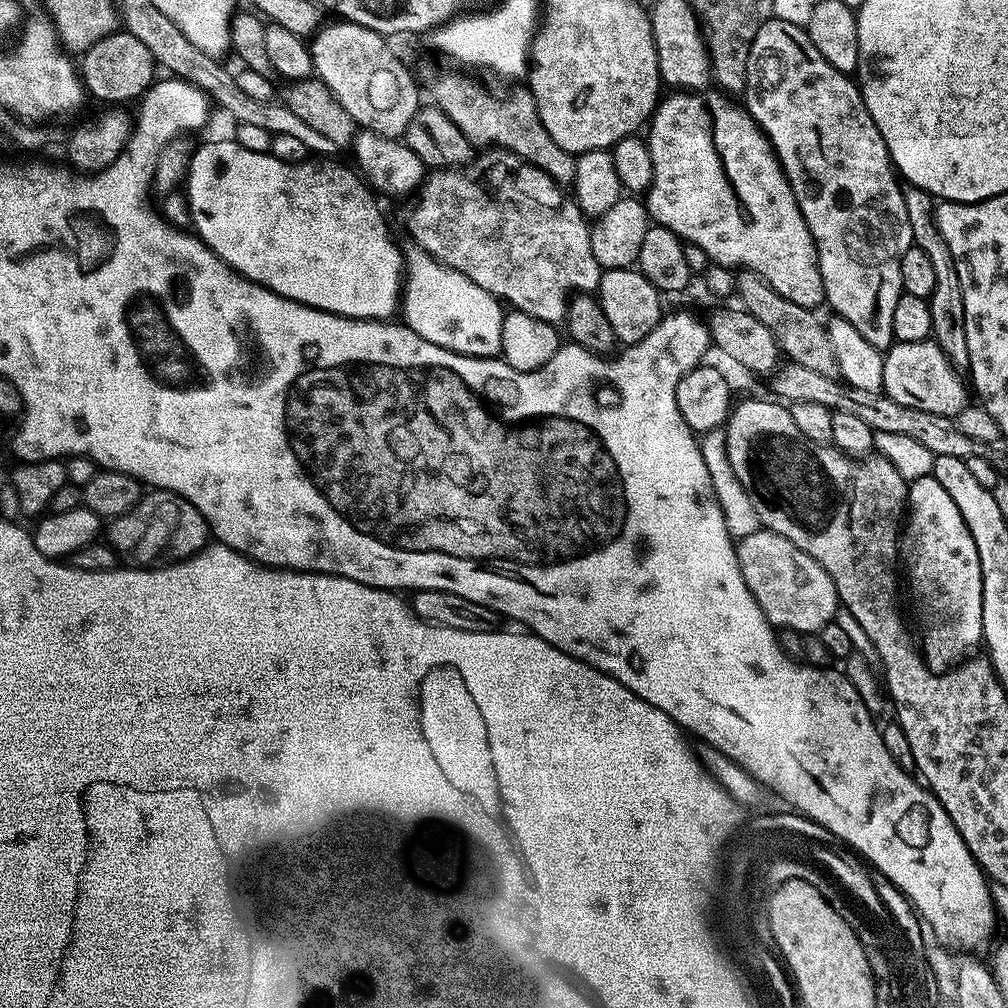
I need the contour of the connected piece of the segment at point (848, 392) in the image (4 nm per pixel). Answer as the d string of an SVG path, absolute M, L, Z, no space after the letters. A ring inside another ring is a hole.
M794 362L783 363L772 375L770 388L771 395L784 402L796 403L798 401L817 402L826 405L833 412L842 412L863 420L875 433L906 434L914 438L922 446L926 446L932 454L944 457L958 457L967 459L971 456L986 456L987 445L966 437L958 431L955 421L951 417L940 416L932 411L916 410L913 407L902 406L894 402L882 392L870 392L850 387L839 379L822 376L818 371L809 370ZM783 364L785 364L783 366Z

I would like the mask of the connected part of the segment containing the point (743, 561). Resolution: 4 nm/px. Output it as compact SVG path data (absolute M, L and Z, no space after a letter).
M757 530L739 537L736 557L750 594L754 594L758 606L762 606L762 614L777 629L816 634L835 621L838 597L830 574L810 554L798 550L794 542L767 530Z

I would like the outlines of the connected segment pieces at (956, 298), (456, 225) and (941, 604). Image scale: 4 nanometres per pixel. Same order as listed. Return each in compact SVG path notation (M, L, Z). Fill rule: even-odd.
M908 186L904 188L904 201L906 202L906 218L910 218L913 245L920 248L922 254L926 254L926 258L930 258L930 266L934 268L934 290L928 300L934 343L948 355L948 361L956 365L957 369L967 369L968 351L964 329L964 307L958 282L958 270L954 270L954 260L950 258L950 250L934 223L933 197L920 188Z
M484 150L463 170L456 170L456 178L445 179L441 173L429 173L418 190L419 201L409 212L406 224L413 240L421 247L419 249L425 255L431 256L437 263L444 265L445 268L458 270L462 274L466 274L475 285L481 286L486 291L492 288L489 294L504 302L509 300L512 303L511 307L513 309L530 314L547 324L559 325L565 319L570 299L564 295L564 288L571 288L574 294L597 291L603 269L600 267L597 259L594 258L594 252L590 247L589 238L591 229L583 212L580 211L579 205L571 201L560 204L559 198L552 195L552 189L554 189L554 183L551 177L540 168L528 164L527 161L516 156L515 153L505 150ZM510 180L528 180L528 186L524 186L524 188L522 186L520 188L512 188L510 186ZM444 184L448 187L448 194L442 193L442 186Z
M931 474L920 476L915 482L908 484L906 519L902 528L903 531L898 536L898 556L902 561L903 575L905 572L912 583L912 600L916 603L917 614L920 615L918 647L929 670L946 672L969 659L981 647L984 639L982 566L978 560L978 546L974 546L974 538L968 533L966 522L962 522L956 511L954 498L946 494L942 482L938 482Z

